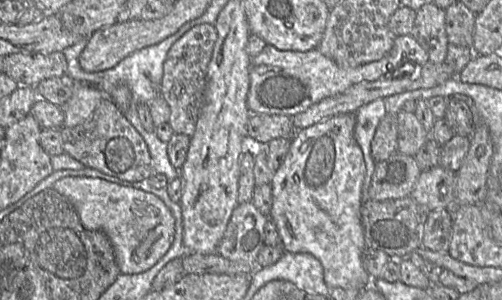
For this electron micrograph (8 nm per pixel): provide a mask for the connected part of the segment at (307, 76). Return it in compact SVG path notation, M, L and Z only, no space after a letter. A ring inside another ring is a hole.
M411 35L396 37L393 48L381 60L353 68L339 66L317 48L298 52L281 51L272 45L266 45L258 55L251 59L247 106L251 114L294 116L325 98L345 92L362 81L371 82L382 77L390 77L389 73L404 66L407 67L403 71L408 73L414 70L413 67L422 70L428 61L427 52Z

